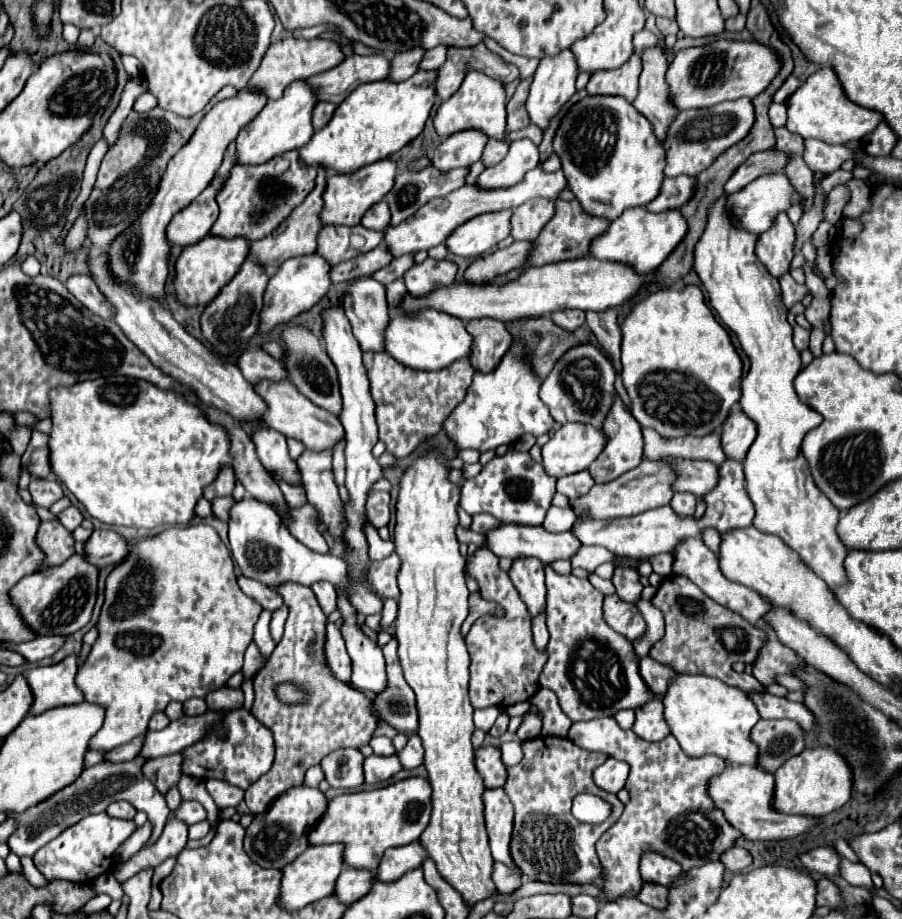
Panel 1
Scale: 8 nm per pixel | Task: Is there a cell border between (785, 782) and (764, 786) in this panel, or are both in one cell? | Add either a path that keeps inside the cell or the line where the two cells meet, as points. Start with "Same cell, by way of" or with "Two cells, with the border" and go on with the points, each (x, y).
Two cells, with the border (774, 774), (774, 798), (771, 806), (776, 811), (785, 814), (792, 814), (793, 816), (803, 815), (804, 817), (813, 817), (820, 819)

